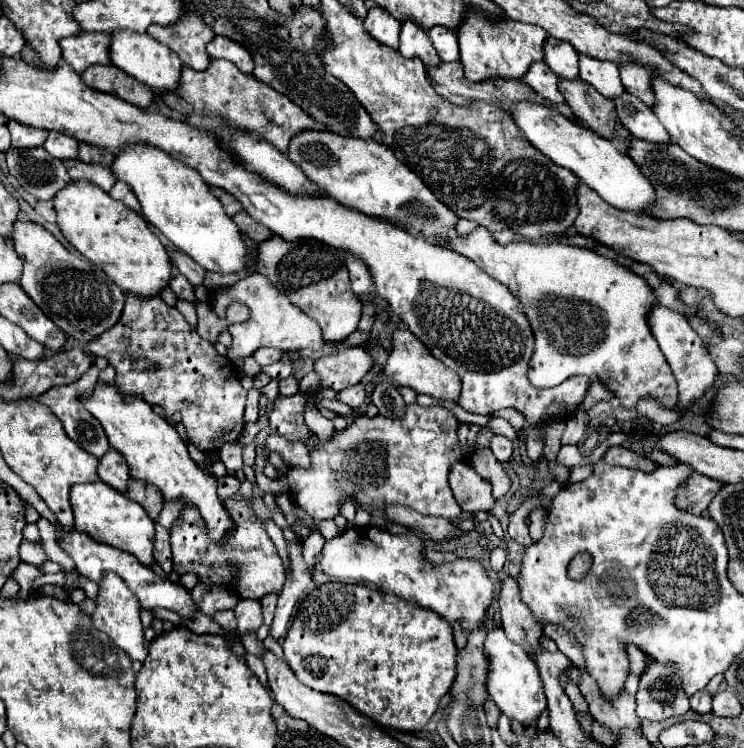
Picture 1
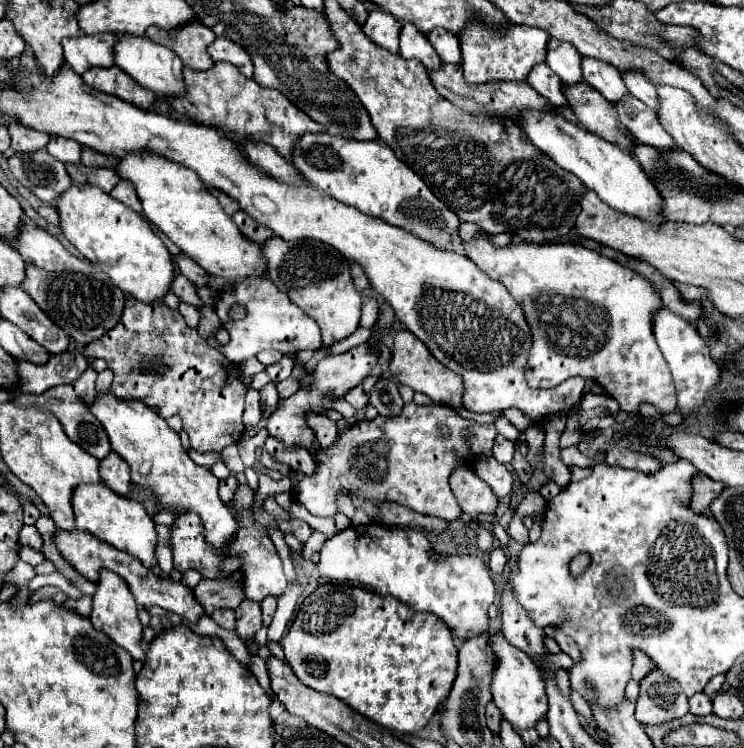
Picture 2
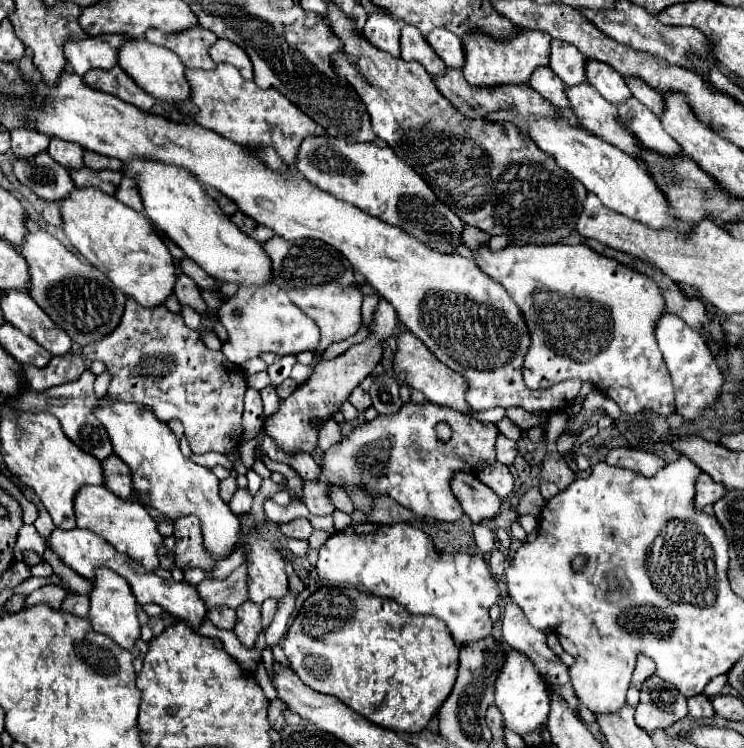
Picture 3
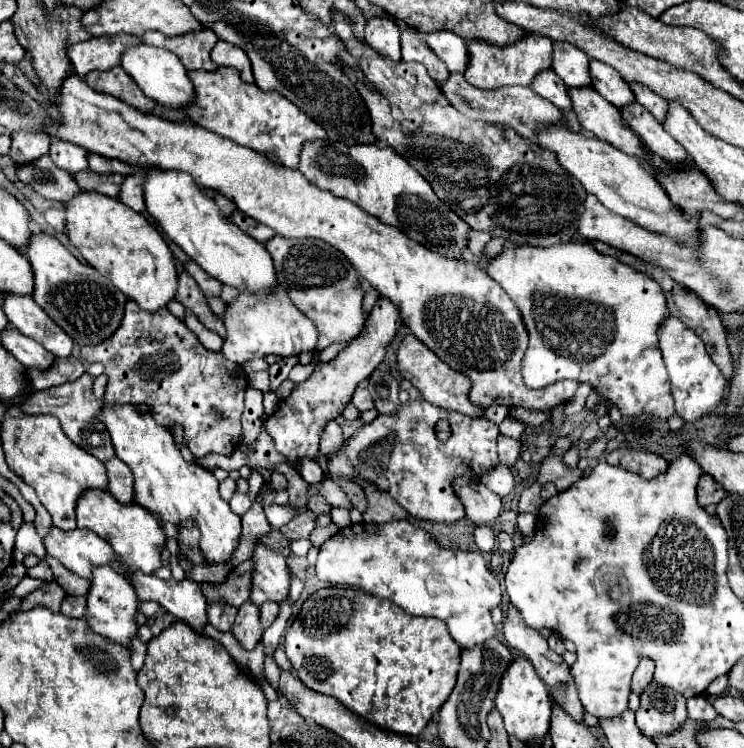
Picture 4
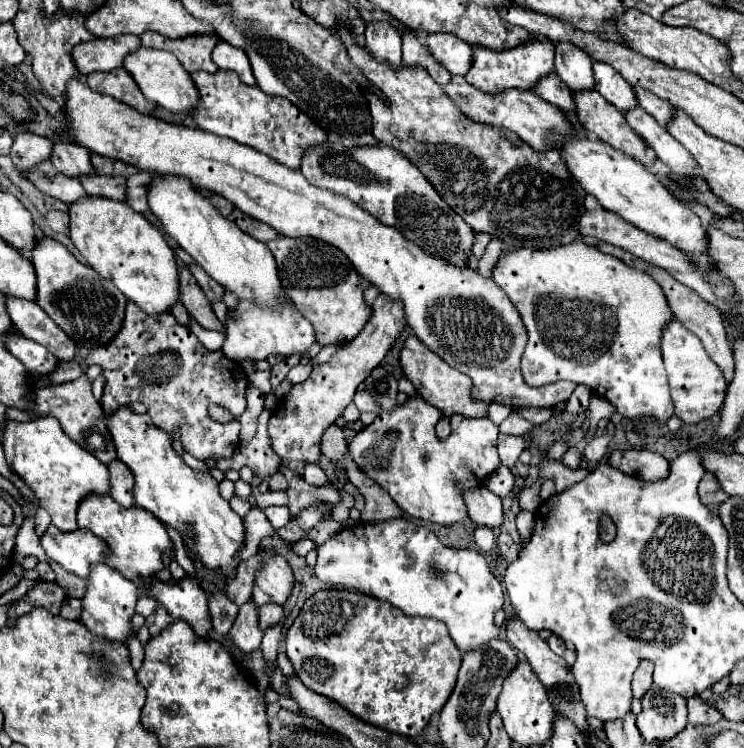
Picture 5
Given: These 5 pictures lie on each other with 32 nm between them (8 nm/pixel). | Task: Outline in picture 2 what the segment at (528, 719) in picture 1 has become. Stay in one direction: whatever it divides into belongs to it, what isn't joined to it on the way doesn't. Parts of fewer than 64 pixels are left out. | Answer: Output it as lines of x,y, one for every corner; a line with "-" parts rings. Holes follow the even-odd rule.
502,632
488,636
488,648
492,648
492,652
496,656
496,668
494,668
492,684
490,684
494,704
500,708
502,716
516,730
524,732
524,730
536,726
538,720
542,720
548,712
548,700
546,700
540,668
534,664
534,660
524,650
508,644
508,640
502,636

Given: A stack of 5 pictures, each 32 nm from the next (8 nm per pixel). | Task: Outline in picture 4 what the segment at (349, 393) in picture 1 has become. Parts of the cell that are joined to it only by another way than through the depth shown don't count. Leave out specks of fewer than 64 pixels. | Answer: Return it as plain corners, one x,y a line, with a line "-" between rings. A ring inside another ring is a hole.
356,388
354,396
352,396
352,404
354,404
360,412
374,408
374,402
372,402
370,392
368,392
368,390
364,390
364,388

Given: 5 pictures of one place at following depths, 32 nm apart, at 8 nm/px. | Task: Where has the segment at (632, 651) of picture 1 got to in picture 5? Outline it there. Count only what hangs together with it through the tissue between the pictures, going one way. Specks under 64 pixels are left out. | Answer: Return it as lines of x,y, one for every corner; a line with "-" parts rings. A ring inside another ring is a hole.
642,660
632,678
632,692
636,698
642,698
646,690
652,686
652,674
654,670
653,662

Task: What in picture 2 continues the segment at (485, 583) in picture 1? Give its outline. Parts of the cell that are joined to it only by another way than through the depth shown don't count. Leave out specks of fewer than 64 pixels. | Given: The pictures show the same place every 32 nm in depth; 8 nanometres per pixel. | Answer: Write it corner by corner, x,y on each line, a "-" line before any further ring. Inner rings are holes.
376,524
352,526
324,542
324,546
320,550
318,570
330,582
372,588
374,592
378,592
382,596
390,594
390,596
402,600
404,604
408,604
410,608
414,608
418,612
432,612
452,628
456,638
470,638
470,636
488,632
488,622
490,622
488,608
494,602
496,588
494,588
494,582
492,582
484,562
478,556
450,556
442,562
436,562
428,556
428,550
430,550
430,542
424,536
424,532
420,532
420,530
412,530
412,528
380,530

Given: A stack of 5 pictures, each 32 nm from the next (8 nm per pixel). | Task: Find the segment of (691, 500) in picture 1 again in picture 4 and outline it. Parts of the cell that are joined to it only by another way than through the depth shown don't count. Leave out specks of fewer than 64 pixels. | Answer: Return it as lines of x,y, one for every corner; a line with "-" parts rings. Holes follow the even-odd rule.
702,474
698,480
698,504
700,506
714,506
720,500
724,500
728,492
724,492
724,488
720,488
720,484
716,484
716,480
708,474

